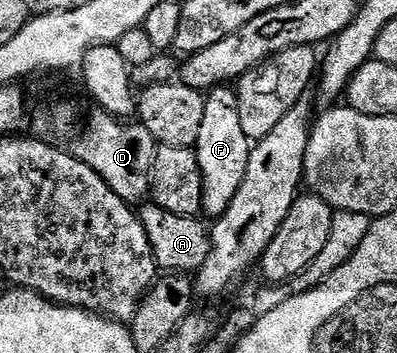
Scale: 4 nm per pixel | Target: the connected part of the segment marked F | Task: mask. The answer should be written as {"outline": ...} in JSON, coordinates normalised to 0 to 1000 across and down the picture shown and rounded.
{"outline":[[[574,244],[534,252],[514,278],[509,368],[499,368],[499,402],[489,422],[509,493],[509,601],[516,615],[557,612],[569,584],[589,572],[589,550],[599,550],[599,527],[610,527],[620,459],[635,425],[637,411],[620,391],[610,343],[599,337],[599,278],[592,258]]]}

